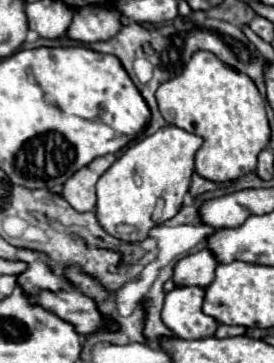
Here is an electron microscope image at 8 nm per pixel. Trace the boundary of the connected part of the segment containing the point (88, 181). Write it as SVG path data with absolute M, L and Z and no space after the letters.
M96 158L74 176L70 176L64 184L62 196L70 202L70 206L78 212L90 212L96 206L96 182L110 168L108 158Z

